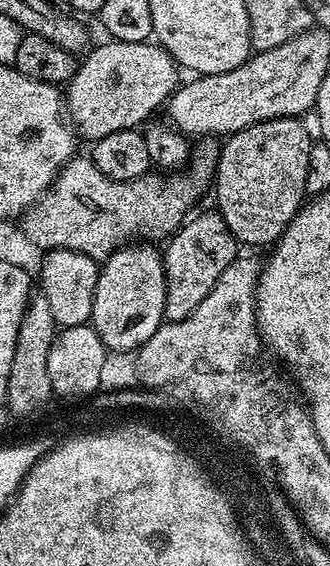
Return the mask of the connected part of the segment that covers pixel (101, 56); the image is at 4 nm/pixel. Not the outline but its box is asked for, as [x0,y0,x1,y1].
[64,39,180,143]

